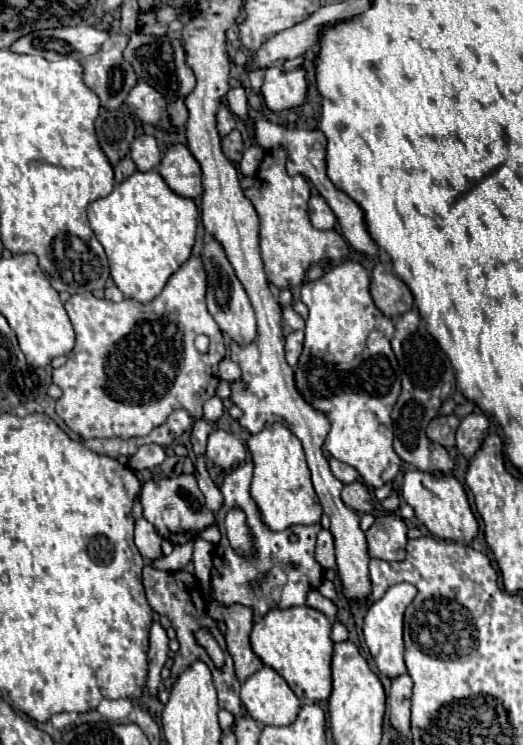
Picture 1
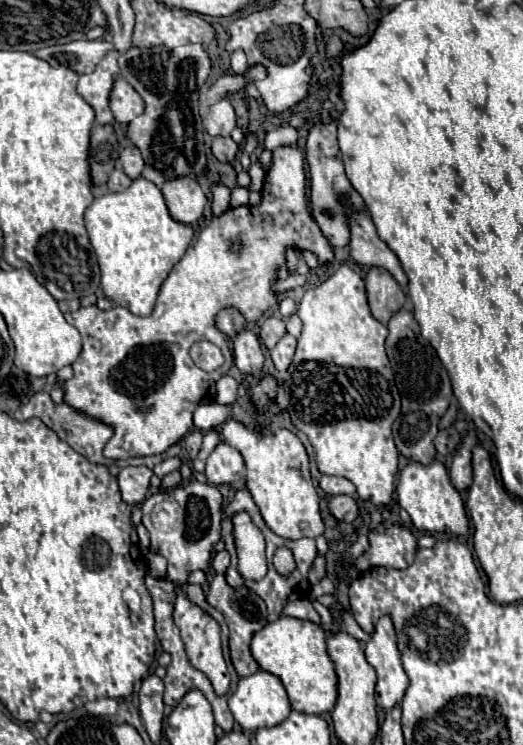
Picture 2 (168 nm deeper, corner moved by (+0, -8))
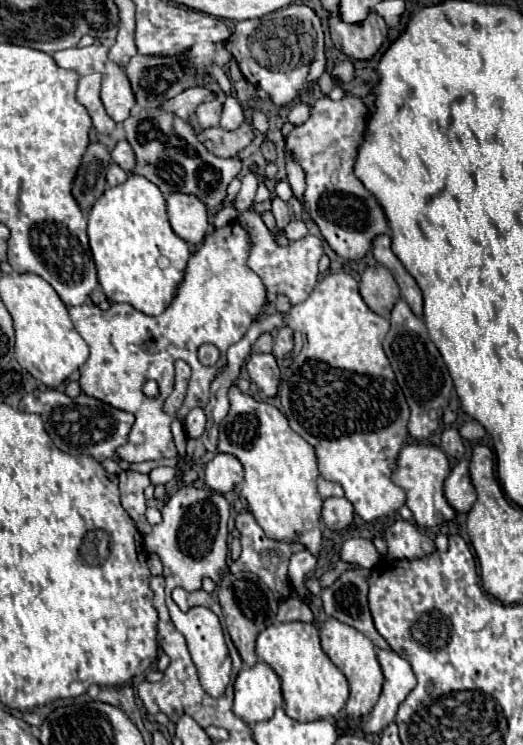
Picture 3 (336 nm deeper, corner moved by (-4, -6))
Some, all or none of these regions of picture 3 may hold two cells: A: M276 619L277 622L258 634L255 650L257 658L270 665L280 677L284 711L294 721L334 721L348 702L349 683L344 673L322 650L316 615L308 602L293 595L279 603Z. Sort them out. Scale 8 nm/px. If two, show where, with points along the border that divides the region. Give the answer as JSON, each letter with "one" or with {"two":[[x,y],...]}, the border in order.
{"A":{"two":[[277,622],[294,620],[315,622]]}}

